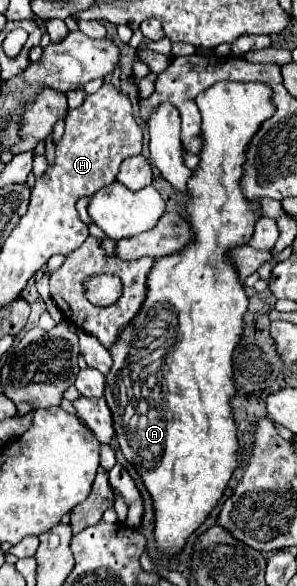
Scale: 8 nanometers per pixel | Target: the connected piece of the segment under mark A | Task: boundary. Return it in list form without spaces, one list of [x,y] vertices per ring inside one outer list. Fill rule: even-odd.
[[[220,81],[216,85],[212,85],[210,89],[206,89],[204,93],[200,93],[196,97],[196,105],[200,109],[200,115],[202,115],[202,147],[200,147],[200,163],[198,167],[192,171],[192,177],[188,179],[186,183],[186,189],[190,191],[188,193],[188,201],[186,201],[186,221],[190,223],[190,229],[192,229],[192,241],[178,253],[172,253],[172,255],[166,255],[166,257],[160,257],[160,259],[154,259],[154,267],[150,269],[148,277],[146,277],[146,299],[140,307],[140,311],[134,315],[134,319],[130,321],[128,327],[122,329],[122,333],[118,333],[118,341],[108,349],[110,355],[112,355],[112,367],[110,371],[104,375],[106,379],[106,387],[104,387],[104,399],[112,411],[112,419],[114,419],[114,431],[116,431],[116,439],[118,439],[118,445],[120,445],[120,451],[122,455],[126,457],[126,461],[130,461],[136,471],[140,473],[142,477],[142,483],[146,487],[146,491],[150,493],[152,497],[152,505],[154,505],[154,541],[156,541],[156,549],[160,553],[164,553],[168,559],[172,559],[174,555],[178,555],[188,537],[206,521],[206,517],[212,513],[212,509],[216,507],[216,503],[222,499],[226,487],[228,487],[228,481],[234,473],[234,469],[238,467],[238,435],[236,435],[236,421],[234,421],[234,415],[232,415],[232,397],[236,393],[236,383],[234,383],[234,369],[232,369],[232,355],[244,335],[244,313],[248,309],[248,297],[246,297],[246,289],[244,289],[244,283],[240,281],[238,277],[238,271],[234,267],[234,261],[230,259],[230,251],[234,247],[244,247],[248,245],[248,241],[252,239],[254,235],[254,225],[256,221],[262,217],[262,211],[258,211],[260,203],[258,201],[250,201],[244,197],[242,189],[240,189],[240,179],[244,175],[244,155],[246,155],[246,149],[252,141],[252,135],[260,129],[260,125],[274,115],[274,103],[272,103],[272,89],[266,85],[266,83],[238,83],[238,81]]]

